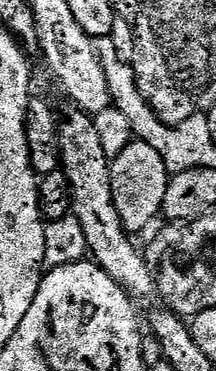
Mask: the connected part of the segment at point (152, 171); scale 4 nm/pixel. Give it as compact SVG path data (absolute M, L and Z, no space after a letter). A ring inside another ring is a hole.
M131 141L116 159L111 160L110 174L112 201L124 230L128 233L146 230L152 218L159 216L164 206L170 174L163 155L148 143Z

